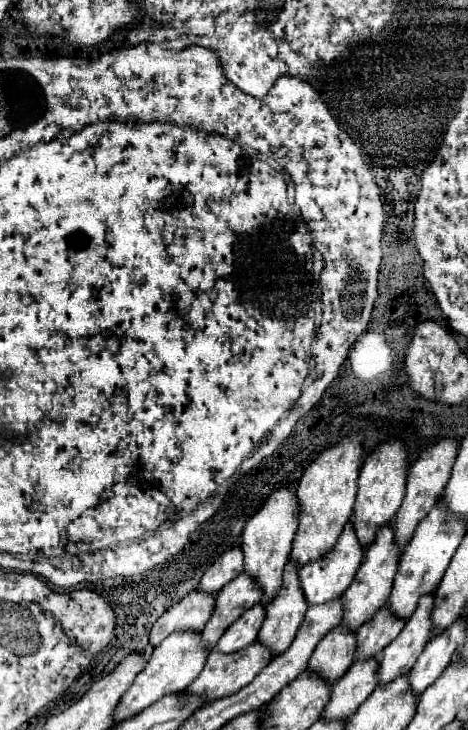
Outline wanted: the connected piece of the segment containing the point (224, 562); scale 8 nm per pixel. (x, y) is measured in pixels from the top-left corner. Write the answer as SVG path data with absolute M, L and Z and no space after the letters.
M234 545L226 553L222 553L204 573L200 581L200 589L206 593L218 593L228 581L238 577L244 571L244 561L242 561L242 549L240 545Z

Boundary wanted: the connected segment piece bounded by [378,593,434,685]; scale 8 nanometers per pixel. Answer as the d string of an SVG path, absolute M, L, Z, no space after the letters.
M428 593L418 601L418 609L414 617L408 619L406 627L400 635L382 651L380 669L378 669L378 683L386 685L392 679L406 675L426 643L432 637L432 611L434 611L434 593Z

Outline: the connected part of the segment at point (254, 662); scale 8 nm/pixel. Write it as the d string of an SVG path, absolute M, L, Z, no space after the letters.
M258 639L254 643L250 643L246 649L236 651L236 653L220 653L220 651L212 651L206 667L202 669L202 673L194 679L194 683L190 685L190 693L206 693L206 699L218 699L218 697L226 697L232 695L236 691L240 691L242 687L246 687L272 659L272 653L266 645L262 645Z

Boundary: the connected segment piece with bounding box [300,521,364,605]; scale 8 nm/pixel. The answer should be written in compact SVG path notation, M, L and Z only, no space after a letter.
M348 521L344 525L344 531L338 537L336 545L322 559L310 561L310 563L306 563L300 569L300 583L302 583L302 589L304 589L308 605L326 603L326 601L332 601L334 597L340 597L348 589L348 585L352 583L352 579L354 579L354 575L356 575L362 559L364 559L364 547L360 545L360 541L356 537L352 521Z

